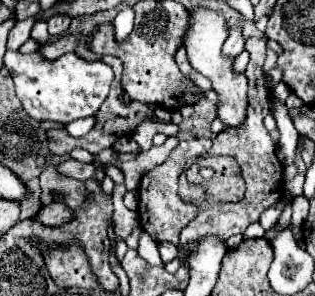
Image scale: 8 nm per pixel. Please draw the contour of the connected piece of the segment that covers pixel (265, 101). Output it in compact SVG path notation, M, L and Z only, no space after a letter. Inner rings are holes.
M249 38L245 44L245 50L249 50L251 60L247 64L247 78L249 78L249 112L247 112L247 122L243 126L243 130L239 130L237 134L217 134L213 138L213 146L207 150L207 154L223 154L223 156L231 156L237 160L239 168L241 168L241 176L247 184L245 196L241 202L237 204L227 204L227 202L213 202L213 204L199 204L199 216L181 232L181 240L179 240L179 248L181 250L193 250L195 242L199 242L201 238L207 236L217 236L219 240L227 240L235 234L243 234L247 230L249 224L257 222L261 212L267 210L269 206L273 206L275 202L279 202L283 198L283 164L279 162L277 154L275 154L275 142L271 140L267 128L263 126L263 118L265 114L271 110L271 92L265 86L265 76L263 76L263 62L265 62L265 40L263 38Z

